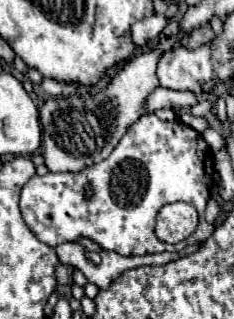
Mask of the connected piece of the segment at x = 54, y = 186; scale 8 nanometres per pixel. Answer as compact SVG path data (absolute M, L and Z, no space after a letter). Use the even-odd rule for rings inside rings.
M143 115L135 125L127 129L119 145L113 149L113 153L105 161L91 165L79 173L47 173L43 177L33 175L21 191L21 213L29 229L37 235L37 239L41 239L43 243L51 247L65 243L65 241L75 241L79 237L87 237L99 243L101 249L115 251L125 257L163 253L163 251L179 253L187 245L203 243L215 231L215 227L207 223L205 219L205 205L209 199L209 189L213 185L213 179L209 175L209 163L207 163L209 157L211 157L209 145L189 125L181 121L161 121L157 115ZM87 189L91 189L89 197L85 193ZM175 201L185 201L197 209L199 227L185 241L167 245L167 243L157 241L157 237L153 237L153 227L155 227L155 217L159 209Z

